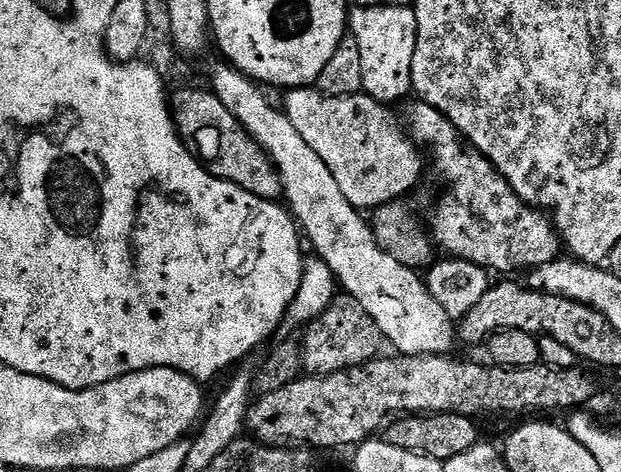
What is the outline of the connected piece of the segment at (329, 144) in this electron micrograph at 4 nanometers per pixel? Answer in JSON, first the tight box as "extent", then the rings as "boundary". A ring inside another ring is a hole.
{"extent":[282,87,422,211],"boundary":[[[314,87],[291,88],[285,92],[285,95],[286,97],[284,103],[282,102],[282,107],[288,120],[294,125],[294,129],[297,129],[298,133],[305,138],[306,145],[308,145],[318,157],[322,158],[326,167],[330,169],[330,173],[333,174],[339,189],[345,194],[346,201],[354,205],[357,210],[367,211],[366,209],[370,209],[370,211],[374,211],[392,202],[397,202],[404,197],[402,195],[410,192],[417,185],[422,175],[421,150],[413,143],[411,136],[403,129],[401,122],[398,120],[397,114],[395,117],[391,112],[393,110],[387,104],[379,103],[376,99],[370,98],[363,93],[358,95],[332,96],[326,95]]]}

